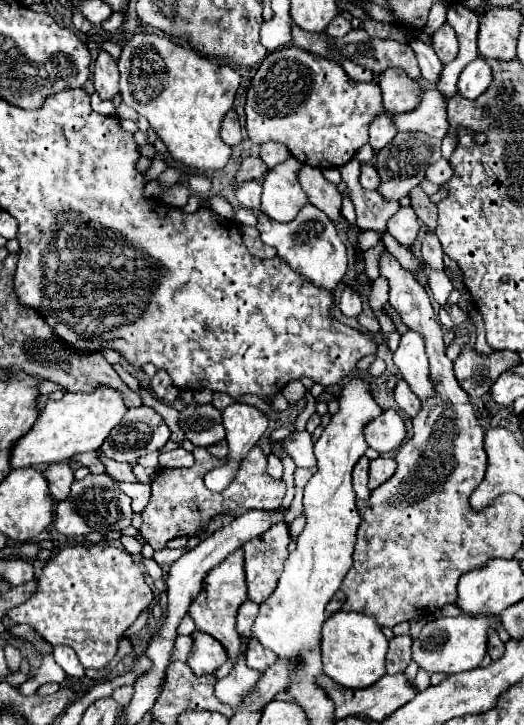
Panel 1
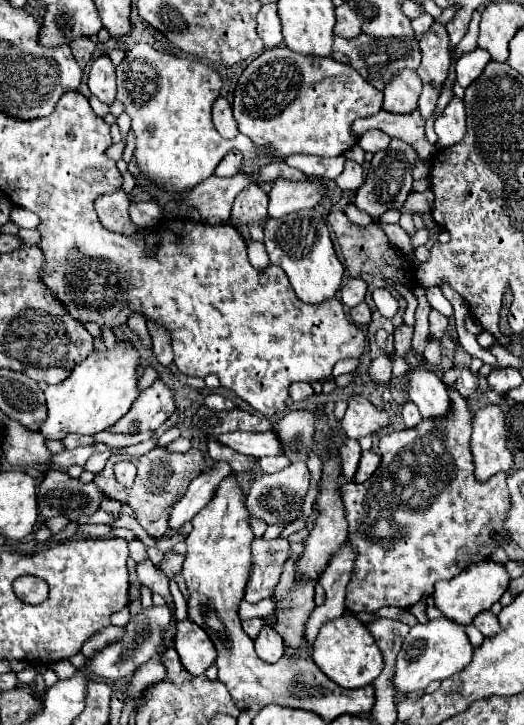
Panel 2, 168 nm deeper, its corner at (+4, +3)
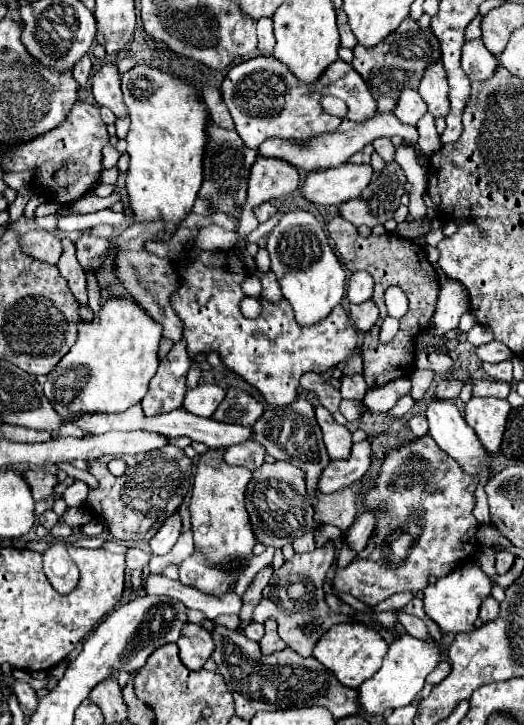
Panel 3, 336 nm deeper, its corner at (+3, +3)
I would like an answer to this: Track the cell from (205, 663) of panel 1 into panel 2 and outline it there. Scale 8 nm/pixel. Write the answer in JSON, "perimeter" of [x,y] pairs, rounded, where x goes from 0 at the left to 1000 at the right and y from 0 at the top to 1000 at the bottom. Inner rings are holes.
{"perimeter":[[[351,854],[351,857],[336,859],[332,892],[336,892],[340,903],[344,903],[347,917],[366,931],[389,931],[389,926],[412,909],[408,887],[397,881],[393,870],[385,865],[378,865],[363,854]]]}

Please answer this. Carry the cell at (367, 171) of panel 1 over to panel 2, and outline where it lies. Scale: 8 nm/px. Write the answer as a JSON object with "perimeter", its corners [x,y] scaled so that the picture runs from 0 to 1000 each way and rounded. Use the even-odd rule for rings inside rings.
{"perimeter":[[[660,222],[656,228],[656,236],[641,244],[641,252],[649,261],[660,261],[660,263],[679,263],[691,252],[695,252],[695,244],[691,244],[691,230],[679,225],[679,222]]]}

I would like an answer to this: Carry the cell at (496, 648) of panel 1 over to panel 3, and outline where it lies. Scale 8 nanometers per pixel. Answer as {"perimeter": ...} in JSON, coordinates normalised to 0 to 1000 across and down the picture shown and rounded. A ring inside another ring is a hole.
{"perimeter":[[[929,823],[929,826],[922,829],[918,840],[914,840],[914,854],[918,854],[922,859],[933,859],[933,857],[941,857],[941,854],[948,854],[948,851],[952,851],[952,832],[948,832],[941,823]]]}

